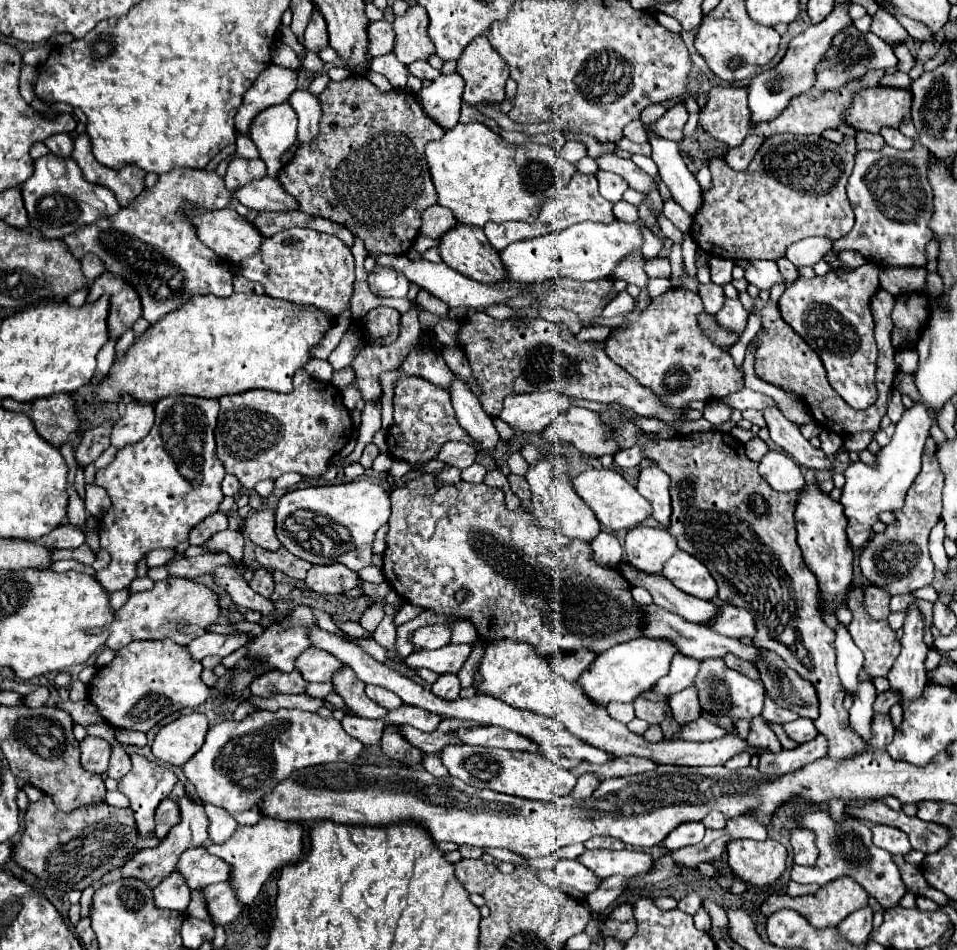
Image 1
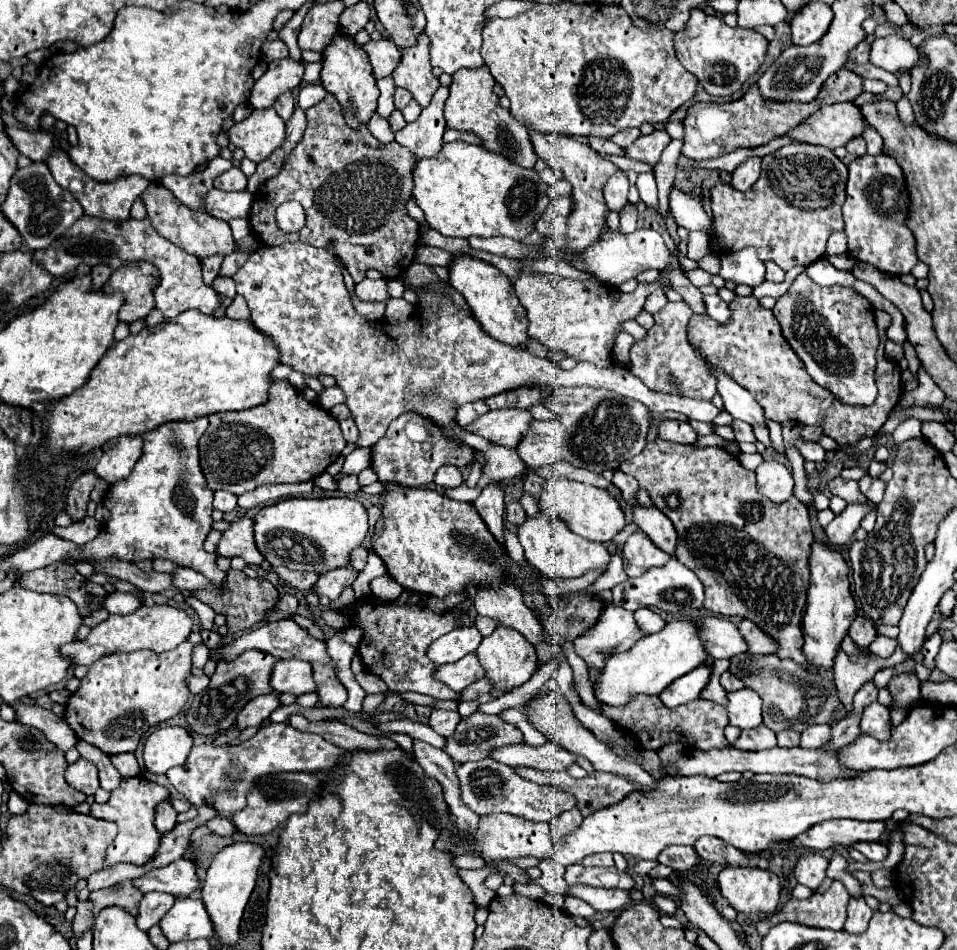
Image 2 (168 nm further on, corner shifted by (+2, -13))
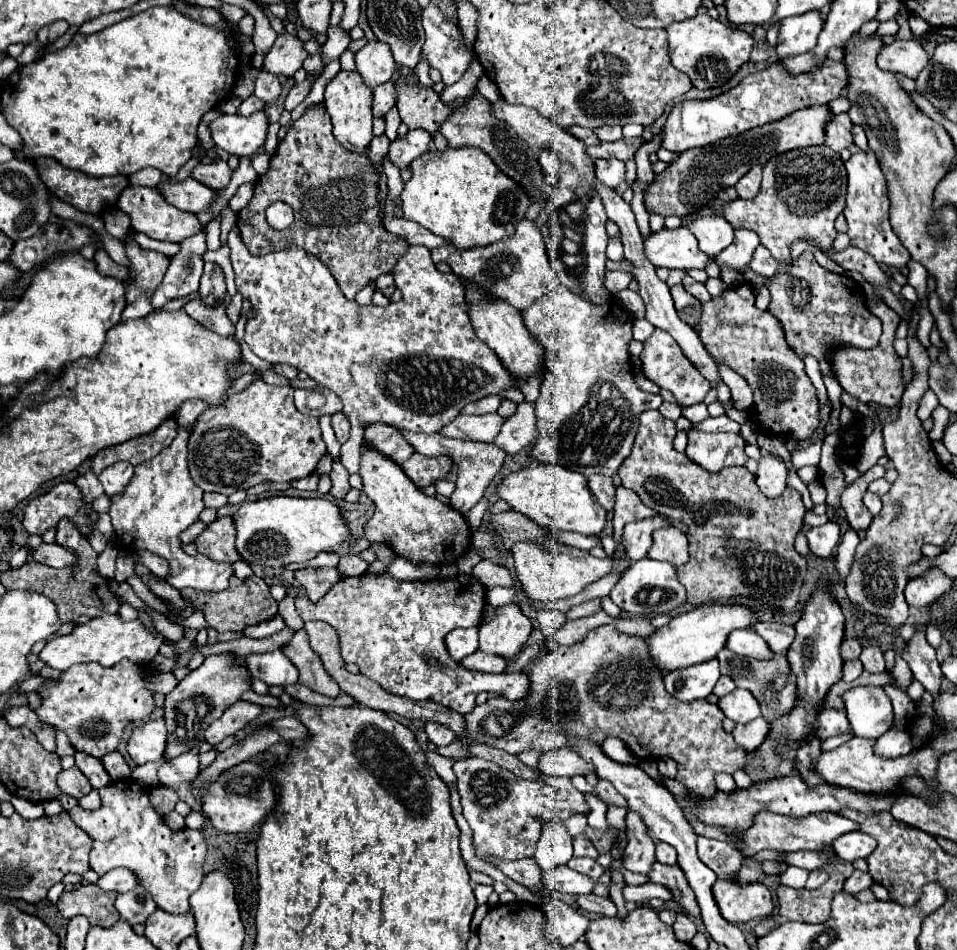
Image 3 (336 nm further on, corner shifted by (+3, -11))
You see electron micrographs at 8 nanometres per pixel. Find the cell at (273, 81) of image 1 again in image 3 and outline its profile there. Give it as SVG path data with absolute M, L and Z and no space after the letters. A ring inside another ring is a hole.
M292 34L278 36L270 52L264 60L264 70L274 76L294 76L298 68L302 68L308 52L304 50L304 42Z

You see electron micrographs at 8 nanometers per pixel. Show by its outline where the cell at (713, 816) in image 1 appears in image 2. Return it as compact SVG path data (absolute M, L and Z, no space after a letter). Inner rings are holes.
M701 836L695 844L697 854L707 864L723 864L723 866L753 866L745 852L739 852L735 846L715 838L715 836Z

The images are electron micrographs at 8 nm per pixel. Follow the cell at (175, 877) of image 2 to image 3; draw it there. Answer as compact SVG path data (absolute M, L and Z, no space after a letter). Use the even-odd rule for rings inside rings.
M114 868L108 874L100 876L100 880L96 884L102 890L116 890L116 892L130 892L136 886L140 886L136 872L132 872L128 868Z

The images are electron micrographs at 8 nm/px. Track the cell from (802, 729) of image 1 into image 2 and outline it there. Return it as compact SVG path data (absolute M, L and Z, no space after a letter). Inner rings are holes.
M819 724L805 728L801 734L801 746L803 748L819 748L831 740L831 726L829 724Z

